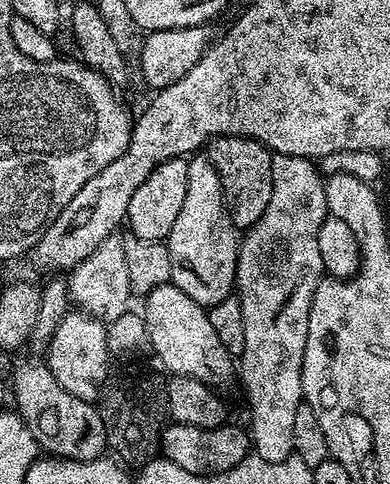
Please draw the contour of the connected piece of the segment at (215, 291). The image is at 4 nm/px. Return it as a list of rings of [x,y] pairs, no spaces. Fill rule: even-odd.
[[[195,154],[187,160],[189,166],[189,187],[185,190],[185,202],[177,214],[177,222],[173,222],[173,230],[169,230],[165,241],[169,250],[169,263],[172,266],[171,283],[193,298],[202,308],[212,308],[217,302],[229,298],[237,288],[235,271],[239,257],[240,233],[231,215],[227,212],[227,203],[223,200],[221,178],[206,154]]]

